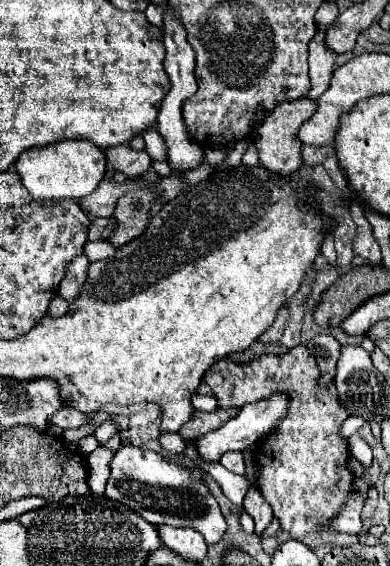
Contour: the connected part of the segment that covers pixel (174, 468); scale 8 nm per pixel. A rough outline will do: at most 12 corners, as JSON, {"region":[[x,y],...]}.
{"region":[[123,445],[105,495],[209,545],[227,523],[201,467]]}

